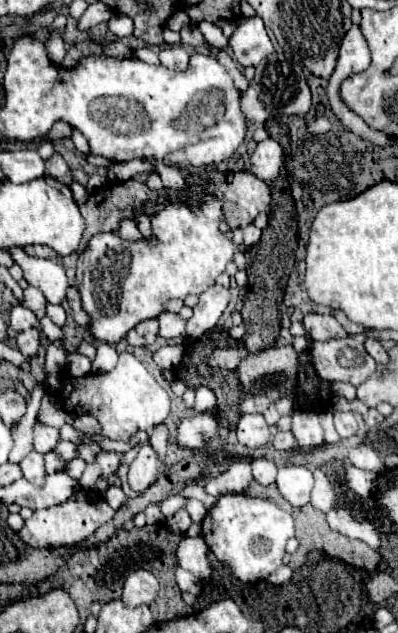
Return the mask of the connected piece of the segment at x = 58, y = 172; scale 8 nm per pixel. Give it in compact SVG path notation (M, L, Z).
M54 153L54 155L46 161L46 175L58 179L58 181L64 183L64 185L70 185L70 183L72 183L72 171L70 171L70 167L66 165L66 161L62 159L62 155L58 155L58 153Z

